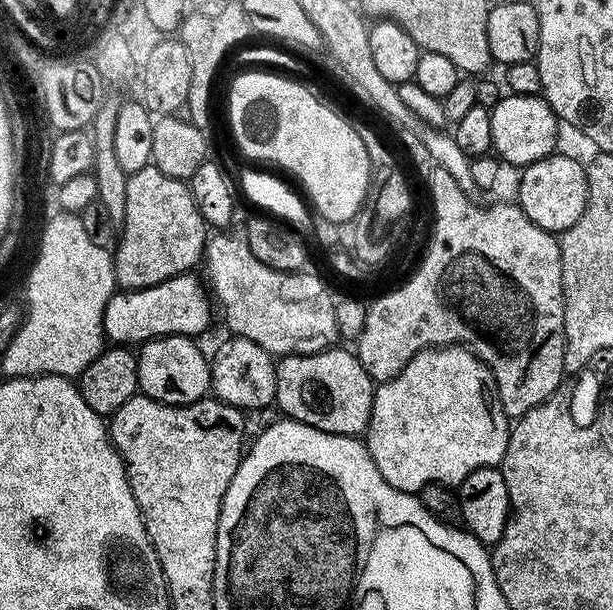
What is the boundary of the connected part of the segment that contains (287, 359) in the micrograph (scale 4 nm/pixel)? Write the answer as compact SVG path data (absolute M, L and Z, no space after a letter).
M286 351L277 362L278 397L287 405L284 407L301 420L342 438L370 435L377 382L366 365L354 362L351 356L347 352Z

